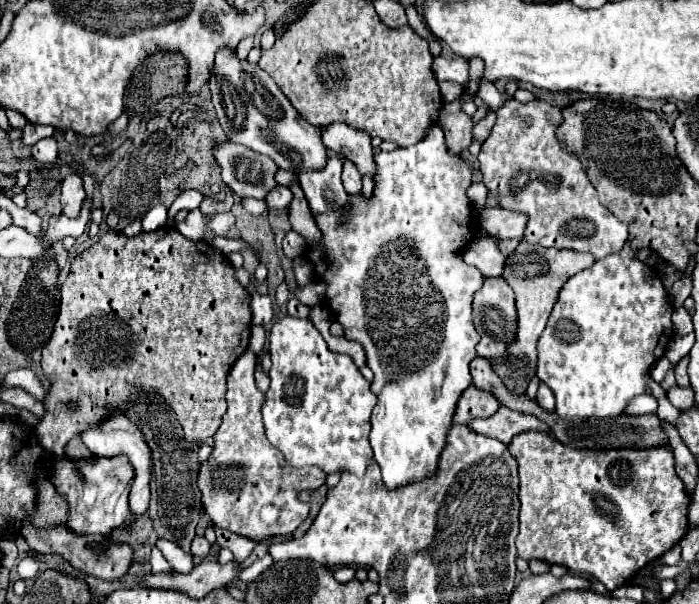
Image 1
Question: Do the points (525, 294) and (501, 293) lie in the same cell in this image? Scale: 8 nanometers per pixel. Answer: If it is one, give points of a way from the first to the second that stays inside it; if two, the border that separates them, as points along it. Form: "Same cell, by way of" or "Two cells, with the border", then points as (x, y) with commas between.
Two cells, with the border (491, 360), (506, 354), (507, 348), (514, 342), (517, 329), (514, 290), (501, 277)

